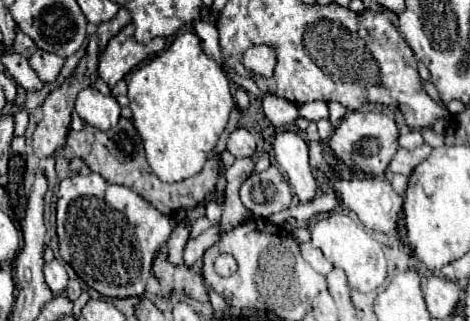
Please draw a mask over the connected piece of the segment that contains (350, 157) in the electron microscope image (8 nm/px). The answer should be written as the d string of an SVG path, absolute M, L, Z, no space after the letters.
M347 112L337 130L329 138L329 148L335 160L343 162L349 170L357 170L369 176L379 176L387 170L391 158L397 152L397 124L385 114L375 112Z

